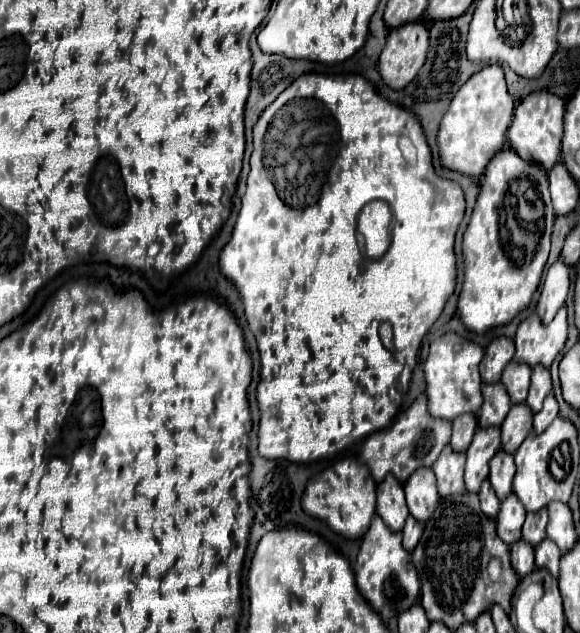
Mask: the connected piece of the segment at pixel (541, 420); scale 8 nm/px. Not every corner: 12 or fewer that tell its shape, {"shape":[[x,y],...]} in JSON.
{"shape":[[554,394],[544,400],[544,408],[534,416],[534,430],[542,434],[556,416]]}

